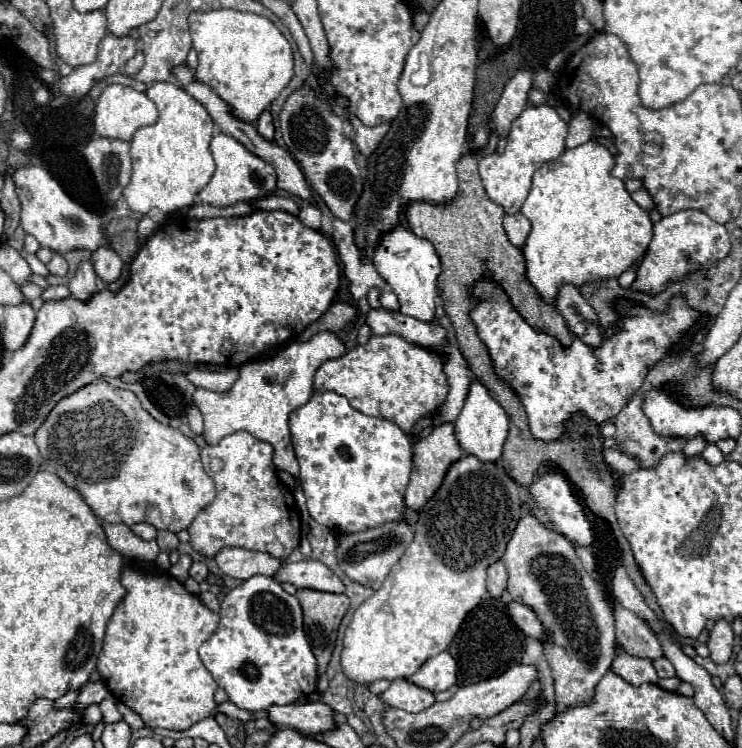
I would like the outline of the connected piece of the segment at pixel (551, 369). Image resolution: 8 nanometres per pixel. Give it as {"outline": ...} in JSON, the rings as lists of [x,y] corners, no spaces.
{"outline":[[[489,272],[475,282],[469,294],[475,298],[475,308],[469,312],[471,322],[489,350],[497,376],[519,396],[529,418],[531,434],[545,442],[561,440],[565,436],[565,420],[577,412],[585,414],[595,424],[615,418],[641,388],[651,366],[665,358],[667,350],[701,314],[689,308],[683,296],[673,296],[667,312],[649,310],[633,300],[617,298],[613,308],[619,314],[619,320],[611,336],[605,336],[605,328],[601,328],[601,346],[593,348],[583,340],[573,338],[573,344],[565,348],[555,336],[539,332],[527,324],[505,290],[489,278]]]}

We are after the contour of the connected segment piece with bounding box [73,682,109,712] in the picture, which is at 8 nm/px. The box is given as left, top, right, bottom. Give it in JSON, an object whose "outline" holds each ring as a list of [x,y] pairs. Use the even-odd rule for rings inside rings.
{"outline":[[[89,682],[89,684],[85,684],[85,688],[81,688],[81,692],[77,696],[77,702],[73,704],[73,710],[81,712],[83,708],[87,708],[91,704],[99,704],[107,696],[109,696],[109,690],[103,682]],[[77,708],[81,708],[81,710],[77,710]]]}

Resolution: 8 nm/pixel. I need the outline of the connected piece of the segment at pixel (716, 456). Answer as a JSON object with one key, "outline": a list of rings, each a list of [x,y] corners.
{"outline":[[[707,444],[707,448],[701,452],[701,456],[709,462],[709,464],[721,464],[725,460],[725,456],[721,454],[721,450],[715,444]]]}

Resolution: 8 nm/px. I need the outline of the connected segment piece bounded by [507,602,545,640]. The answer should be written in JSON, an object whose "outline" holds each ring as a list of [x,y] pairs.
{"outline":[[[509,602],[509,604],[507,604],[507,610],[509,610],[511,620],[513,620],[527,636],[533,636],[533,638],[539,638],[539,640],[545,638],[545,628],[543,628],[543,624],[537,620],[535,612],[533,612],[529,606],[525,606],[525,604],[521,604],[521,602]]]}

